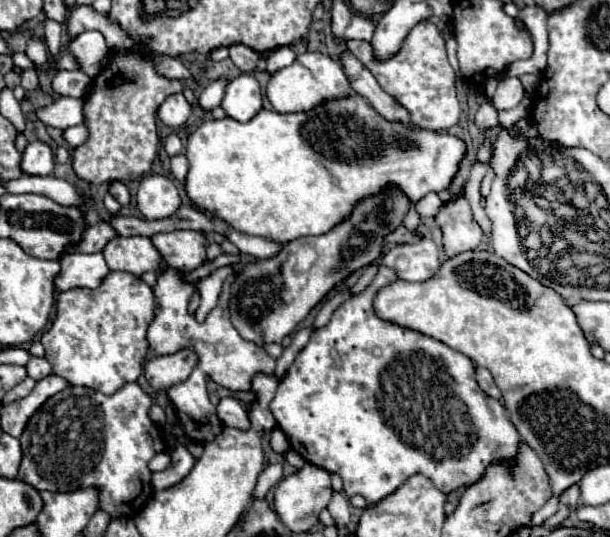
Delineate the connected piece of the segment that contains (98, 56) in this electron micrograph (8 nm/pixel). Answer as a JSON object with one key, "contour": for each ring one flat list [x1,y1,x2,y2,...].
{"contour":[[90,30,74,39,74,43,68,43,68,51,80,61,82,71,94,79,99,72,98,63,109,54,110,49,99,31]]}

